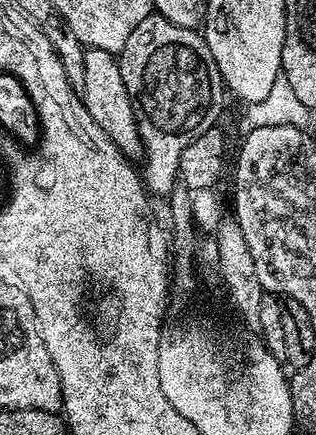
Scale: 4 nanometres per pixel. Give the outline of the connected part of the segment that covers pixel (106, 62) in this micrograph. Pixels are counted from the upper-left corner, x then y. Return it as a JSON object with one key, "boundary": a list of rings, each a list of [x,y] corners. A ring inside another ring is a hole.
{"boundary":[[[104,48],[84,49],[84,92],[81,94],[84,108],[88,108],[88,116],[100,124],[100,128],[120,148],[120,152],[131,160],[143,157],[142,132],[140,114],[134,101],[128,96],[128,88],[124,88],[124,76],[120,76],[120,64],[112,52],[104,52]]]}

